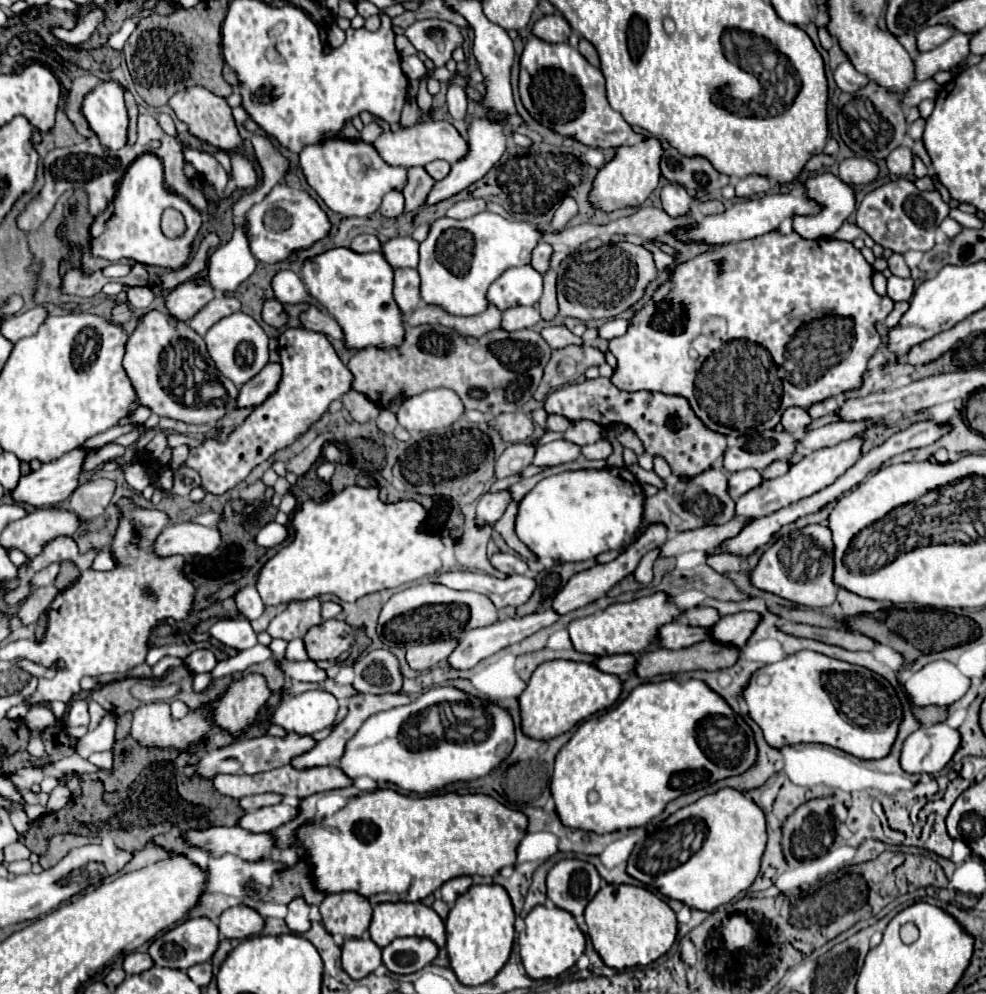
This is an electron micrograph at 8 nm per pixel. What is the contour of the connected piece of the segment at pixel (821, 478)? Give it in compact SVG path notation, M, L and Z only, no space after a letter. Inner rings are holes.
M854 436L846 442L840 442L840 444L830 446L830 448L820 448L820 450L804 456L798 464L790 466L790 470L784 476L778 476L774 480L764 480L760 486L756 486L750 492L746 492L744 496L740 496L736 502L736 516L762 518L762 516L768 516L768 514L772 514L780 508L786 508L794 502L800 502L802 498L808 498L812 494L820 492L822 488L836 482L860 458L862 444L864 444L864 438Z

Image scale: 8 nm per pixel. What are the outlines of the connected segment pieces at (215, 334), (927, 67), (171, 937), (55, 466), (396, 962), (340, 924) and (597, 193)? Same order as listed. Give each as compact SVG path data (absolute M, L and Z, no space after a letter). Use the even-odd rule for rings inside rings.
M234 312L230 316L224 316L218 320L204 336L208 354L214 360L216 368L228 376L238 388L246 384L252 376L256 376L266 364L268 364L268 336L262 330L262 326L244 312Z
M956 32L952 38L948 38L942 46L930 50L930 52L920 52L918 56L914 56L914 72L916 72L916 80L928 80L932 78L936 72L940 70L950 70L952 66L960 64L968 54L968 40L970 36L962 36L962 32Z
M190 918L164 932L148 948L154 966L188 970L192 964L208 962L218 946L218 928L208 918Z
M72 450L58 460L44 462L40 470L22 474L16 488L8 490L14 502L48 508L64 502L78 486L82 460L88 450Z
M396 938L382 950L384 966L394 974L412 974L428 966L438 948L428 938Z
M356 892L328 894L320 904L322 924L328 934L342 934L344 938L362 938L368 932L372 918L372 904Z
M646 136L634 146L618 146L614 158L608 164L604 164L604 168L600 168L594 180L594 192L590 194L590 202L606 212L622 206L640 206L658 186L662 154L662 140L654 136Z

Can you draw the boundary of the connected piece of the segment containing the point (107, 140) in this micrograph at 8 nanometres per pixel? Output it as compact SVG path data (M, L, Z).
M116 80L98 84L82 100L82 114L104 150L120 150L128 142L128 112L124 88Z

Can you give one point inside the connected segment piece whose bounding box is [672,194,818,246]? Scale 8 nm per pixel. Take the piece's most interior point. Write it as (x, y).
(745, 220)

